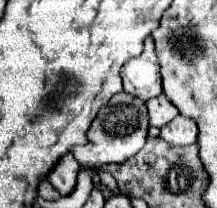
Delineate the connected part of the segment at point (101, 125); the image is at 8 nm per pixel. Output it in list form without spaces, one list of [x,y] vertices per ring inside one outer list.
[[[119,92],[109,100],[109,106],[103,106],[89,128],[89,142],[85,146],[75,146],[73,156],[83,168],[99,168],[103,164],[123,164],[127,158],[137,154],[145,146],[149,128],[147,106],[143,100]]]

